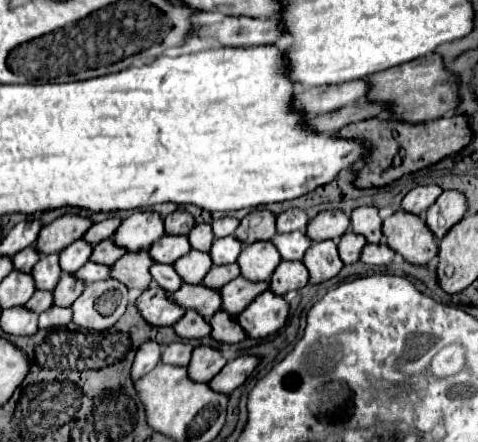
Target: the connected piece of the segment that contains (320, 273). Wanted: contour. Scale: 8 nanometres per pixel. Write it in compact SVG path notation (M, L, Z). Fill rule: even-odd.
M333 240L311 244L301 262L309 270L309 284L325 282L335 274L339 274L339 270L343 268L343 262L339 260L337 254L337 244Z

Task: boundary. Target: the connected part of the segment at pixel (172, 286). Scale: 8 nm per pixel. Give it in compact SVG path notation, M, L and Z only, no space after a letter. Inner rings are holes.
M151 264L151 270L149 272L151 272L153 280L159 284L159 288L167 290L167 294L173 294L183 284L181 278L177 276L177 272L173 270L173 266L167 266L167 264Z

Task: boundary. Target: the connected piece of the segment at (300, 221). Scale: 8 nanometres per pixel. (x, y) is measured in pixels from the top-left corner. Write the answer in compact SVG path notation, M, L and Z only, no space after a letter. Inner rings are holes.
M287 210L283 214L277 216L277 232L285 234L285 232L293 232L293 230L305 230L307 228L307 214L303 210Z

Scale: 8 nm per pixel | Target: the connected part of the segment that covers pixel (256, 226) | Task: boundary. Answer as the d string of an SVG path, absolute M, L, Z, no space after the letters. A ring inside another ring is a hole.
M253 210L249 212L239 228L235 230L235 238L243 244L253 244L261 240L271 240L275 236L275 214L269 210Z

